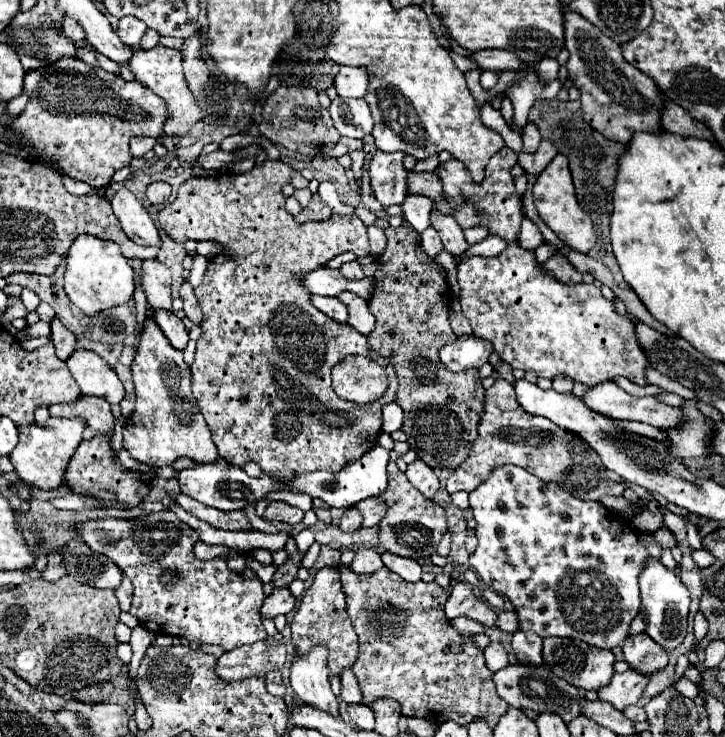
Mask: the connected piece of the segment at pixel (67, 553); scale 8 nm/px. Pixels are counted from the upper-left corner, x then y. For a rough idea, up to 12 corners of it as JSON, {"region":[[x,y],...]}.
{"region":[[72,540],[64,566],[78,582],[118,588],[122,570]]}

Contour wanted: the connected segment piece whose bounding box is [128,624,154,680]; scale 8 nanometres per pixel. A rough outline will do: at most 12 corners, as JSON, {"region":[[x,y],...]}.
{"region":[[140,624],[132,628],[130,646],[134,654],[128,664],[132,680],[154,632]]}

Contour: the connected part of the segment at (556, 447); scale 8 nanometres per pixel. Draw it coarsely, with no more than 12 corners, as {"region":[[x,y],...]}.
{"region":[[486,390],[468,458],[446,480],[472,492],[516,464],[584,500],[622,496],[580,436]]}

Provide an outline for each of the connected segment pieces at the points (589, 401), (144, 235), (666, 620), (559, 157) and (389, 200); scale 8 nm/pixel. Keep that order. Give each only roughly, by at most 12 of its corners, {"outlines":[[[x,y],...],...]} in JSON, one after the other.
{"outlines":[[[614,382],[586,388],[582,402],[604,416],[662,430],[682,418],[654,396]],[[130,190],[110,204],[124,232],[142,246],[162,246],[158,226]],[[648,556],[638,578],[646,632],[664,650],[686,636],[690,592]],[[556,154],[534,182],[542,222],[570,248],[596,244],[576,200],[568,158]],[[406,152],[370,160],[370,184],[386,208],[406,196]]]}

